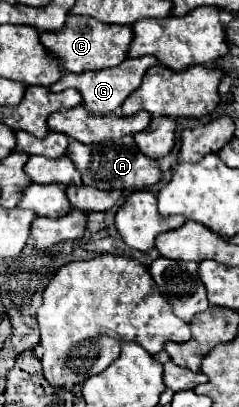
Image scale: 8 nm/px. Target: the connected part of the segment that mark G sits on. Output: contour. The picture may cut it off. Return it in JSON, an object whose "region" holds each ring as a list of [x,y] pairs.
{"region":[[[152,55],[146,57],[138,57],[138,59],[124,59],[120,65],[116,67],[108,67],[108,69],[100,69],[100,71],[86,71],[80,73],[76,83],[72,85],[80,95],[82,95],[82,107],[86,111],[92,111],[96,115],[104,115],[104,113],[114,113],[124,101],[126,97],[136,91],[140,87],[142,75],[156,65],[156,59],[152,59]]]}

